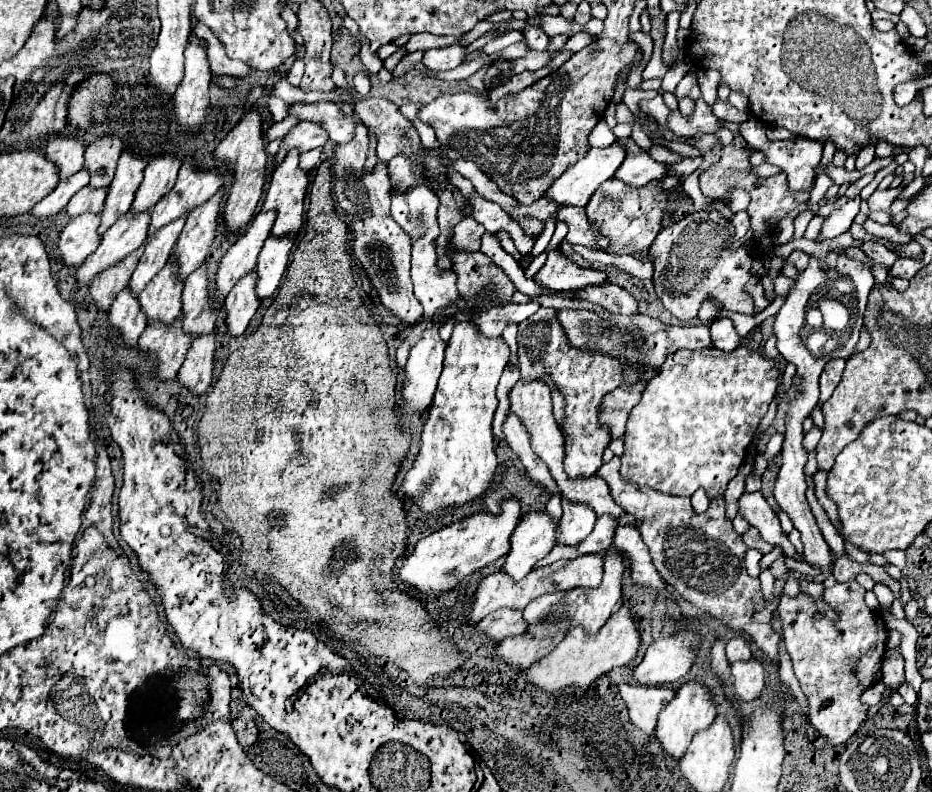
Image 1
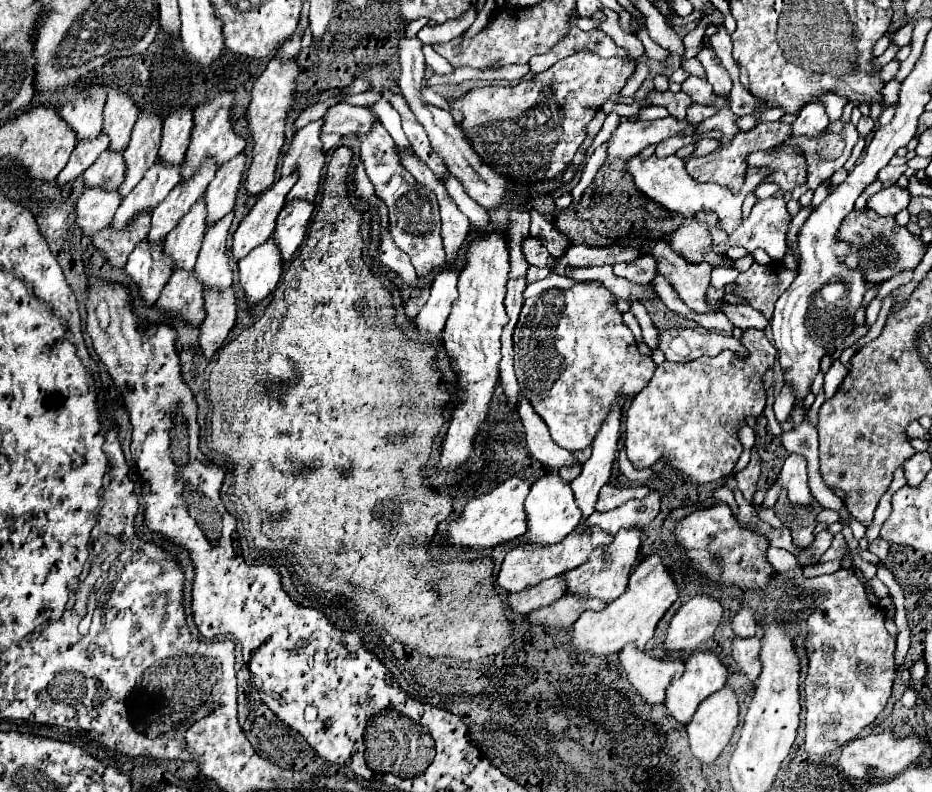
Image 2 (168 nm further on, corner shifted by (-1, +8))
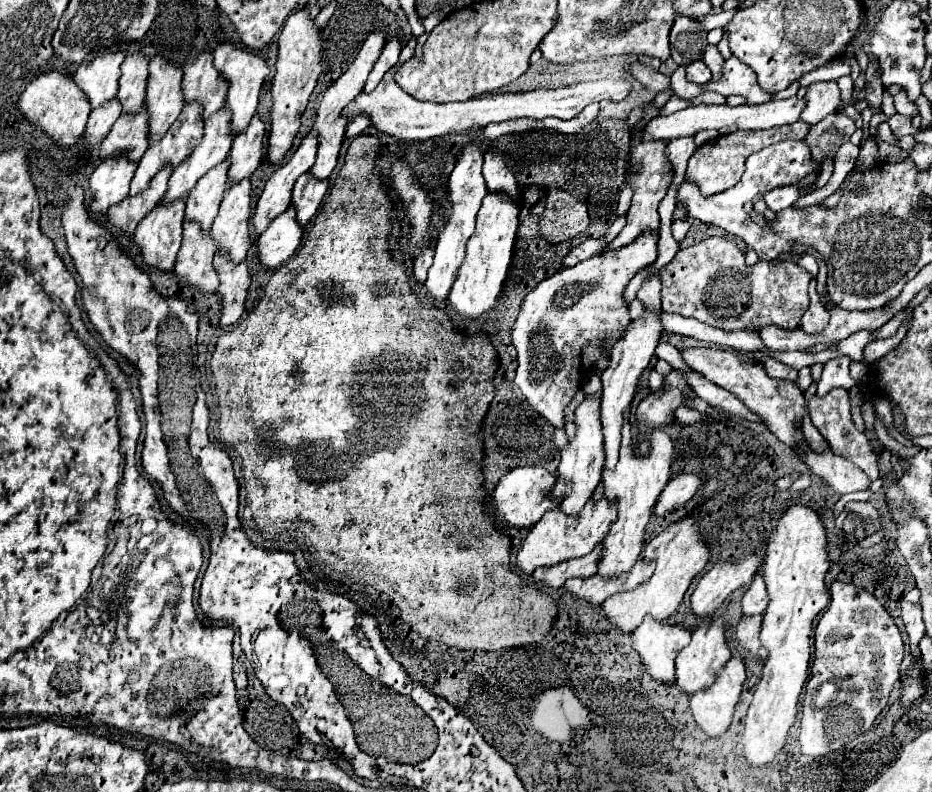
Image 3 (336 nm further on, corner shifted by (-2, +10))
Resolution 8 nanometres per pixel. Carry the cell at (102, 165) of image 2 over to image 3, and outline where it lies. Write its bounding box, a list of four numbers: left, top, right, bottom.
[99,109,147,163]

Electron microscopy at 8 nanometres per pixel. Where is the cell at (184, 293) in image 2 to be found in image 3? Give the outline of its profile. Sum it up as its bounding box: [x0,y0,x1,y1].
[175,223,219,293]

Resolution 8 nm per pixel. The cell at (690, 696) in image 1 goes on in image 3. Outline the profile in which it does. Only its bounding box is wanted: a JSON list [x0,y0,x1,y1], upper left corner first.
[675,621,731,695]

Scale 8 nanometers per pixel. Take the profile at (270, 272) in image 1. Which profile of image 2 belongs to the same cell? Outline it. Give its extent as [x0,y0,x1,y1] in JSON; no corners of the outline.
[272,199,316,261]

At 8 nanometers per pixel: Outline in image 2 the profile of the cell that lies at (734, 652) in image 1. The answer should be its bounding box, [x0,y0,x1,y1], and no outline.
[732,605,756,637]

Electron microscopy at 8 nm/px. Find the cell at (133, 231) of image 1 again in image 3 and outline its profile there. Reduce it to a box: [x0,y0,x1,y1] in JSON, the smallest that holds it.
[129,103,203,197]

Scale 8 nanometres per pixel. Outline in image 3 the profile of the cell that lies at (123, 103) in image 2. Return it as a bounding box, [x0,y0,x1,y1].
[117,55,149,115]

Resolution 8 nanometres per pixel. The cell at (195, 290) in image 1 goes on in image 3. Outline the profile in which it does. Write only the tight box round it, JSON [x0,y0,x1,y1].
[211,179,251,263]

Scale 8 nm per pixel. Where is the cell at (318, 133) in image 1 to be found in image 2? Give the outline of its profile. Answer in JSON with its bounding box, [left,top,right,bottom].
[324,103,378,133]

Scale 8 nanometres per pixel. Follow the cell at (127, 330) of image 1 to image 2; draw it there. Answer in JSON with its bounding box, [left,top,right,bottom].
[126,239,172,305]

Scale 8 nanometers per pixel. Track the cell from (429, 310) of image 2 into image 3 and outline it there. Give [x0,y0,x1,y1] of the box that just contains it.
[425,141,487,303]

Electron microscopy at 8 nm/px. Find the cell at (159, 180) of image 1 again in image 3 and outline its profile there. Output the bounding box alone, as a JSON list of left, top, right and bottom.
[181,55,227,121]

